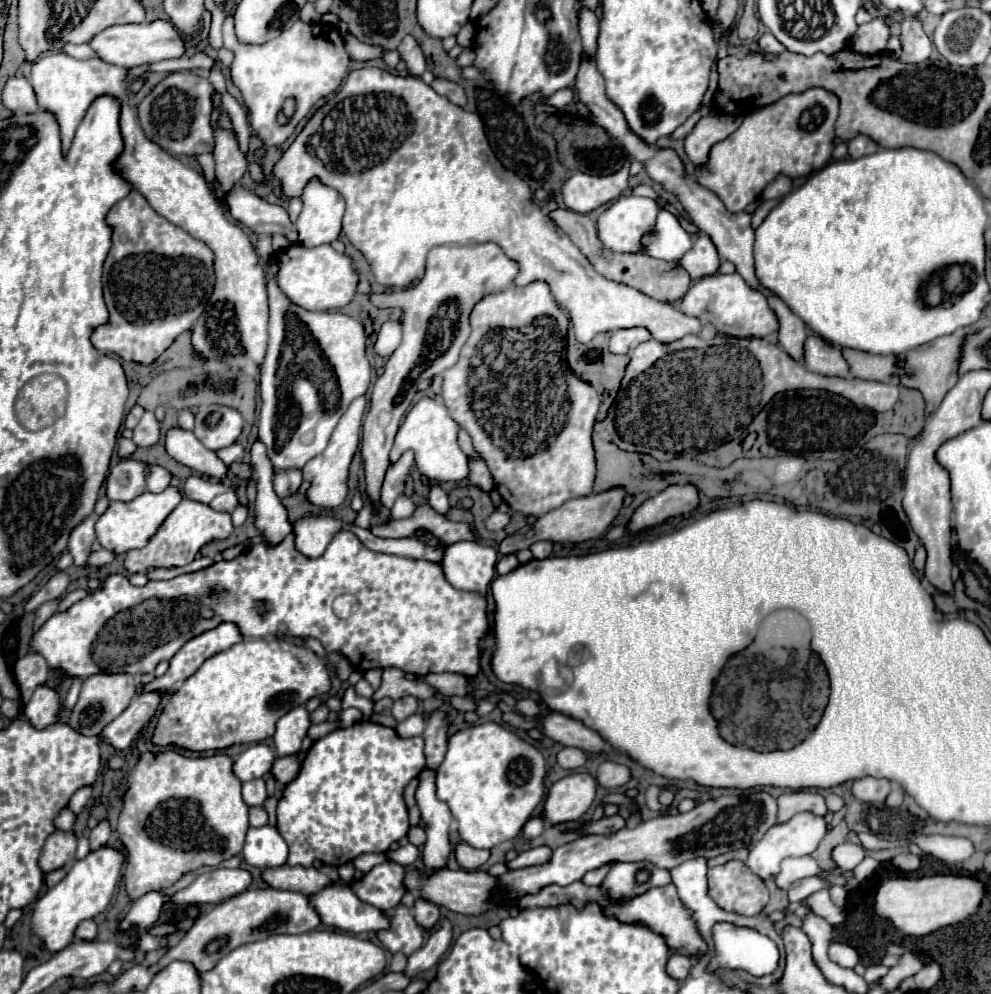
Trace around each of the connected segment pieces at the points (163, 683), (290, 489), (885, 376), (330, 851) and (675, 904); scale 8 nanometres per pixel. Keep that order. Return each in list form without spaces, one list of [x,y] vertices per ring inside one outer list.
[[[223,623],[213,631],[207,631],[199,637],[193,637],[171,659],[167,673],[144,684],[141,689],[145,692],[165,689],[176,691],[189,675],[193,675],[201,667],[201,663],[205,659],[209,659],[211,655],[215,655],[219,651],[229,649],[231,645],[235,645],[239,641],[243,641],[243,637],[233,623]]]
[[[285,469],[285,471],[273,471],[275,481],[275,493],[279,497],[293,495],[301,485],[301,471],[299,469]]]
[[[843,349],[843,355],[851,367],[851,373],[857,379],[869,379],[869,381],[889,381],[891,373],[897,371],[895,355],[871,355],[855,349]]]
[[[359,721],[347,729],[335,729],[323,739],[317,739],[307,751],[299,775],[285,785],[277,803],[277,831],[289,845],[287,865],[311,867],[315,861],[321,861],[323,865],[339,867],[363,853],[385,853],[409,831],[403,789],[423,771],[423,767],[423,737],[403,739],[395,729],[373,721]]]
[[[675,885],[649,889],[639,897],[631,897],[631,901],[623,901],[623,905],[615,905],[615,909],[611,909],[611,905],[603,905],[603,913],[607,913],[607,917],[619,917],[619,921],[629,925],[647,925],[653,933],[665,937],[669,953],[683,953],[689,955],[691,959],[699,959],[707,953],[707,943],[699,933],[699,929],[695,929],[695,921],[691,921],[691,913],[683,909]]]

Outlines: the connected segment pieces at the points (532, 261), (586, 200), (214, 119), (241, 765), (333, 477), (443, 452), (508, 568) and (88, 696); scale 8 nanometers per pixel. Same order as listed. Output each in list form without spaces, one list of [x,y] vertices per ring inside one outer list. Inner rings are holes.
[[[363,67],[363,69],[351,71],[347,81],[343,83],[343,87],[335,93],[335,97],[331,97],[323,107],[319,107],[315,111],[315,115],[307,121],[303,131],[295,137],[295,141],[289,145],[289,149],[273,165],[271,173],[281,183],[281,189],[283,189],[283,193],[287,197],[301,197],[303,189],[313,179],[319,179],[319,181],[323,181],[323,185],[337,189],[343,195],[343,199],[347,201],[347,211],[345,211],[345,217],[343,217],[343,233],[347,235],[351,245],[355,249],[359,249],[367,257],[367,261],[369,261],[369,265],[373,269],[375,279],[381,285],[385,285],[385,287],[399,287],[401,289],[401,287],[411,285],[415,279],[421,279],[423,271],[425,271],[425,257],[427,257],[429,249],[435,247],[435,245],[443,245],[443,243],[469,243],[469,241],[475,241],[475,243],[495,241],[495,243],[499,243],[503,247],[507,257],[517,261],[519,267],[521,267],[517,279],[513,281],[515,285],[529,285],[529,283],[533,283],[537,279],[549,283],[553,297],[561,305],[565,305],[565,309],[569,311],[571,323],[573,323],[573,331],[575,331],[575,337],[577,337],[579,343],[591,341],[597,333],[607,333],[607,331],[617,331],[617,329],[627,329],[627,327],[645,327],[645,329],[649,329],[653,339],[657,339],[661,343],[671,343],[671,341],[677,341],[677,339],[681,339],[685,335],[697,335],[703,329],[703,323],[697,317],[689,317],[689,315],[681,313],[675,305],[665,303],[665,301],[655,301],[653,297],[647,297],[645,293],[639,293],[637,289],[631,289],[629,285],[619,285],[617,281],[607,281],[605,277],[599,277],[599,273],[595,273],[595,269],[591,269],[591,261],[587,261],[587,257],[583,257],[583,253],[579,253],[579,247],[567,237],[567,233],[563,233],[539,209],[539,205],[533,203],[533,195],[531,195],[531,189],[529,189],[527,181],[523,181],[517,173],[511,173],[509,169],[503,169],[501,161],[495,157],[495,153],[491,153],[491,145],[487,145],[487,135],[485,135],[485,129],[483,129],[483,121],[479,121],[479,115],[469,113],[469,111],[461,109],[459,105],[447,101],[447,97],[435,93],[435,89],[431,89],[431,85],[427,85],[421,77],[411,77],[411,75],[401,77],[401,75],[393,75],[393,73],[385,71],[385,69],[381,71],[377,67]]]
[[[629,163],[607,177],[591,177],[587,173],[571,175],[563,187],[563,203],[575,213],[589,213],[607,201],[617,199],[629,187]]]
[[[215,91],[213,93],[213,113],[211,113],[211,125],[213,125],[213,137],[215,137],[215,149],[213,149],[213,157],[215,157],[215,175],[223,187],[223,191],[231,189],[245,173],[247,169],[247,161],[243,151],[239,149],[237,137],[231,129],[223,129],[219,127],[219,119],[221,119],[221,93]]]
[[[255,743],[235,757],[233,773],[243,783],[251,781],[251,779],[259,779],[265,773],[269,773],[273,759],[275,759],[275,755],[265,743]]]
[[[357,397],[349,409],[345,411],[345,415],[341,417],[339,425],[335,427],[331,441],[327,445],[327,449],[311,459],[305,467],[303,467],[303,481],[309,481],[309,489],[307,489],[307,501],[317,505],[317,507],[325,507],[325,509],[333,509],[343,505],[345,497],[347,497],[347,475],[349,475],[349,465],[351,459],[357,451],[357,441],[361,435],[361,425],[363,425],[363,413],[367,407],[367,397]]]
[[[421,397],[407,413],[403,425],[397,431],[395,445],[391,449],[391,461],[397,461],[401,453],[411,445],[421,445],[421,459],[437,459],[437,483],[461,483],[469,477],[469,457],[457,443],[459,423],[449,415],[447,407],[437,397]]]
[[[513,553],[511,555],[503,555],[496,564],[496,571],[498,575],[506,575],[513,571],[517,565],[519,565],[519,561],[517,561],[517,557]]]
[[[127,673],[91,675],[89,679],[83,681],[79,701],[73,707],[71,717],[69,717],[69,725],[73,729],[81,731],[83,735],[99,735],[105,729],[105,725],[109,725],[119,713],[123,713],[123,709],[127,709],[133,695],[135,695],[135,677],[133,675],[127,675]]]

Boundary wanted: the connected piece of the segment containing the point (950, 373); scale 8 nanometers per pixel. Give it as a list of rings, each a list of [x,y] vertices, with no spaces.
[[[951,333],[945,337],[939,337],[927,345],[921,345],[917,349],[911,349],[909,353],[905,353],[905,361],[907,361],[907,371],[913,375],[901,375],[901,385],[903,387],[911,387],[917,389],[923,395],[925,401],[925,415],[933,415],[935,409],[941,405],[943,397],[949,393],[949,389],[955,385],[955,381],[959,379],[957,375],[957,355],[959,355],[959,347],[961,347],[961,339],[963,333]]]

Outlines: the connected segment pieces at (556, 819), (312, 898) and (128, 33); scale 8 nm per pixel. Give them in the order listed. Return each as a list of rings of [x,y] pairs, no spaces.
[[[573,773],[555,781],[545,799],[543,817],[551,825],[579,821],[591,807],[597,793],[597,781],[589,773]]]
[[[341,881],[327,885],[319,893],[307,895],[307,899],[315,913],[321,917],[323,925],[349,933],[379,931],[389,927],[387,917],[381,915],[379,909],[359,901],[351,887]]]
[[[153,21],[153,23],[141,23],[141,25],[113,25],[105,31],[97,33],[91,39],[91,49],[97,53],[99,59],[111,63],[111,65],[123,65],[123,67],[135,67],[145,63],[155,63],[161,59],[175,59],[183,55],[183,45],[179,39],[177,29],[169,21]]]

